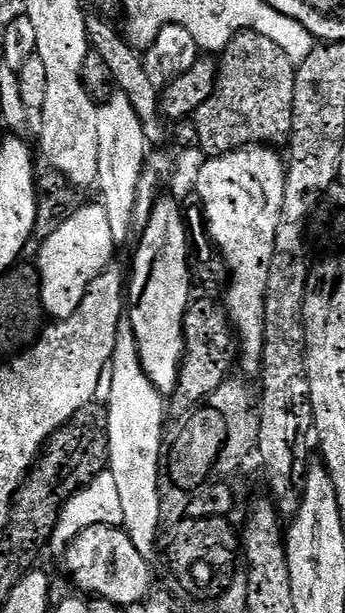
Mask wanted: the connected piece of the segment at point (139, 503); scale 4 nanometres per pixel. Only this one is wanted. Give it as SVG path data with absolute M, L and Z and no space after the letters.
M127 321L121 322L118 329L118 337L114 345L114 353L112 354L112 362L110 370L106 375L106 391L108 387L108 403L106 402L106 410L108 413L108 466L107 470L112 472L114 481L118 484L118 497L122 501L122 517L124 518L122 530L130 537L130 541L134 541L134 549L138 549L138 553L142 553L142 557L149 561L155 560L156 555L156 538L160 535L160 519L162 520L162 508L160 505L160 480L162 478L162 452L166 447L166 439L164 443L164 407L166 411L166 399L161 395L160 391L152 382L150 377L146 377L146 373L142 369L142 361L140 354L136 351L136 338L132 332L132 326Z

